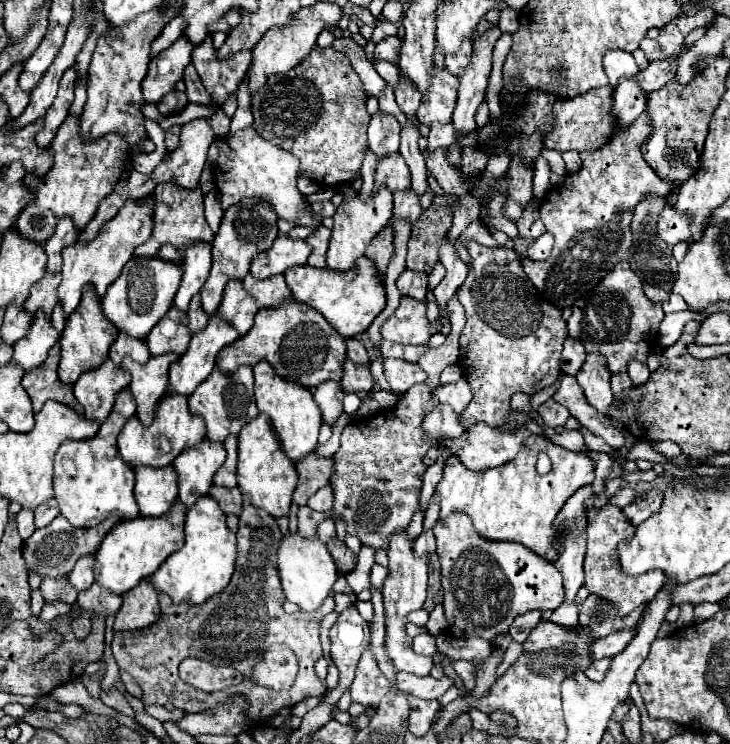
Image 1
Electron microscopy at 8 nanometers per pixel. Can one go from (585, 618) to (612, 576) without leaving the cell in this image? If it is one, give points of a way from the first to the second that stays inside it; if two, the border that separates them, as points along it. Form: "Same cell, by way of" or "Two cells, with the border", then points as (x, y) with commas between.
Two cells, with the border (590, 593), (603, 597), (611, 602), (611, 604), (614, 604), (618, 608), (619, 616), (622, 617), (628, 616), (639, 606), (645, 606)

